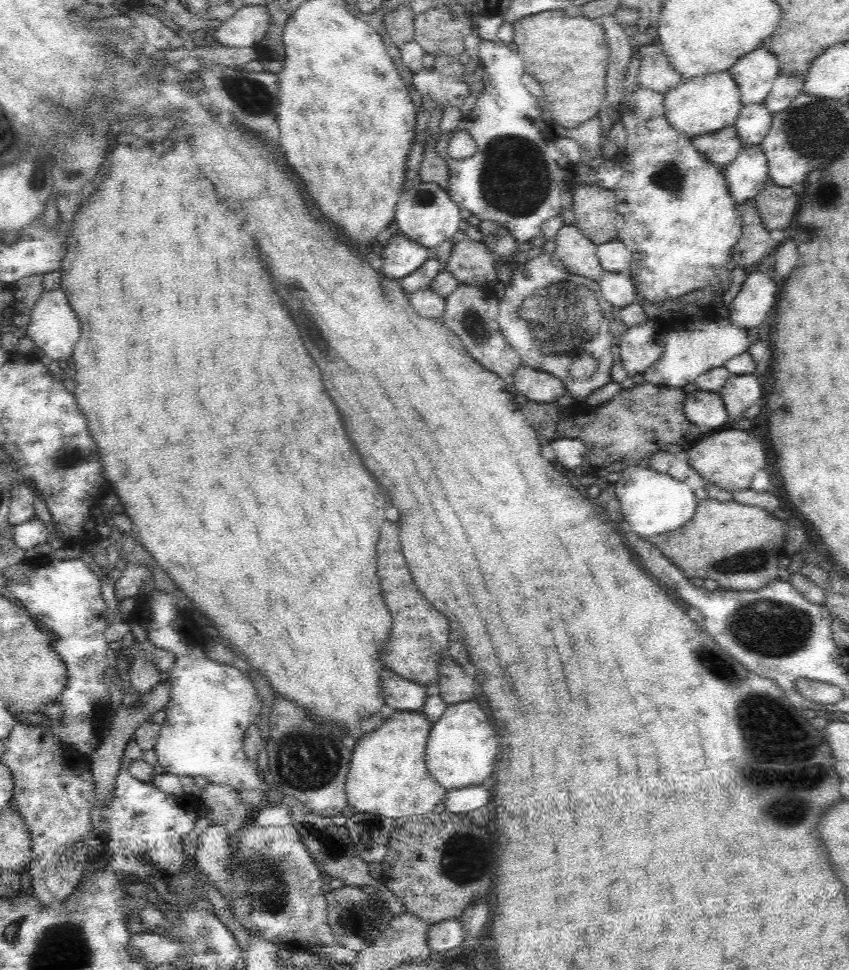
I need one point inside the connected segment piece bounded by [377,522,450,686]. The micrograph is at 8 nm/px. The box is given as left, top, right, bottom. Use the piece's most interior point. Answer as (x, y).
(419, 637)

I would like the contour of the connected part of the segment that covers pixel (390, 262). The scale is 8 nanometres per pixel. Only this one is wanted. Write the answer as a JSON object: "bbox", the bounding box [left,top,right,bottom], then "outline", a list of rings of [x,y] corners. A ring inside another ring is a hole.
{"bbox":[380,234,431,280],"outline":[[[404,234],[392,235],[380,252],[382,271],[388,278],[400,280],[412,273],[431,254],[425,246],[411,241]]]}

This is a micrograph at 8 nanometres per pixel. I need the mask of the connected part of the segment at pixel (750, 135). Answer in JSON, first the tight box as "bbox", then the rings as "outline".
{"bbox":[734,102,772,144],"outline":[[[763,102],[743,106],[734,125],[743,144],[760,144],[770,129],[772,117]]]}

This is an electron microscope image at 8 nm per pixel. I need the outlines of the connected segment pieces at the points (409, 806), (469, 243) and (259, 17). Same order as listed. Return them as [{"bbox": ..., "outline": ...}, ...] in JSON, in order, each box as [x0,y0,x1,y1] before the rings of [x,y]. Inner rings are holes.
[{"bbox":[345,711,447,824],"outline":[[[395,711],[385,718],[378,730],[364,734],[352,752],[345,791],[348,805],[356,813],[366,813],[392,818],[396,824],[420,818],[428,810],[440,810],[447,790],[429,773],[426,747],[433,723],[422,712]]]},{"bbox":[445,236,498,289],"outline":[[[466,236],[462,241],[453,241],[453,249],[445,270],[461,283],[487,289],[489,285],[498,282],[497,261],[482,240],[474,241]]]},{"bbox":[215,5,270,47],"outline":[[[265,5],[243,6],[215,29],[216,42],[228,47],[253,47],[262,40],[270,24]]]}]

